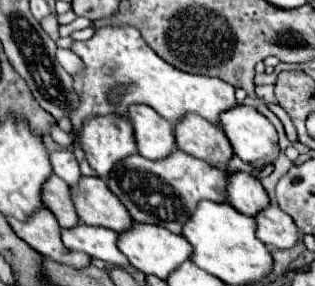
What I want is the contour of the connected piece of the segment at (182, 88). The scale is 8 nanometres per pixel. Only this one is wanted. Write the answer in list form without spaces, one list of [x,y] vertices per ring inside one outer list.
[[[100,28],[90,40],[74,42],[72,50],[86,64],[86,72],[74,76],[74,90],[78,92],[78,96],[82,96],[82,108],[70,114],[70,120],[76,122],[76,126],[80,126],[90,114],[104,116],[114,110],[110,108],[110,104],[106,104],[108,86],[132,86],[122,98],[124,108],[128,108],[130,104],[146,104],[174,126],[180,124],[188,114],[198,114],[204,120],[210,120],[214,126],[220,126],[220,114],[234,108],[234,104],[238,106],[232,84],[226,84],[220,78],[186,74],[182,70],[176,70],[174,66],[158,58],[158,54],[144,42],[136,28]]]

